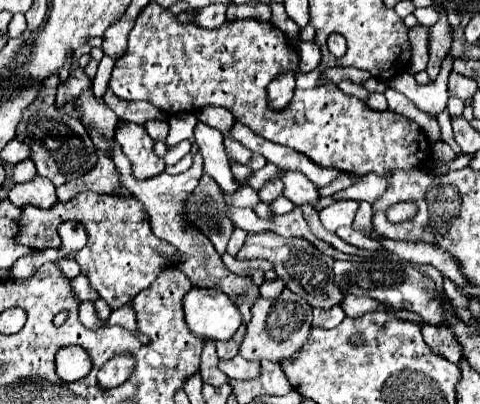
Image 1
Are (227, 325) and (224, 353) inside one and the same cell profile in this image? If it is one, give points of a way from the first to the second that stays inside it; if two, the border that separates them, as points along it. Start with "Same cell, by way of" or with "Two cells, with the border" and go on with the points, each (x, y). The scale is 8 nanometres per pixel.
Two cells, with the border (216, 342), (232, 339), (233, 335), (235, 335), (237, 329), (239, 329), (239, 327), (242, 324)

